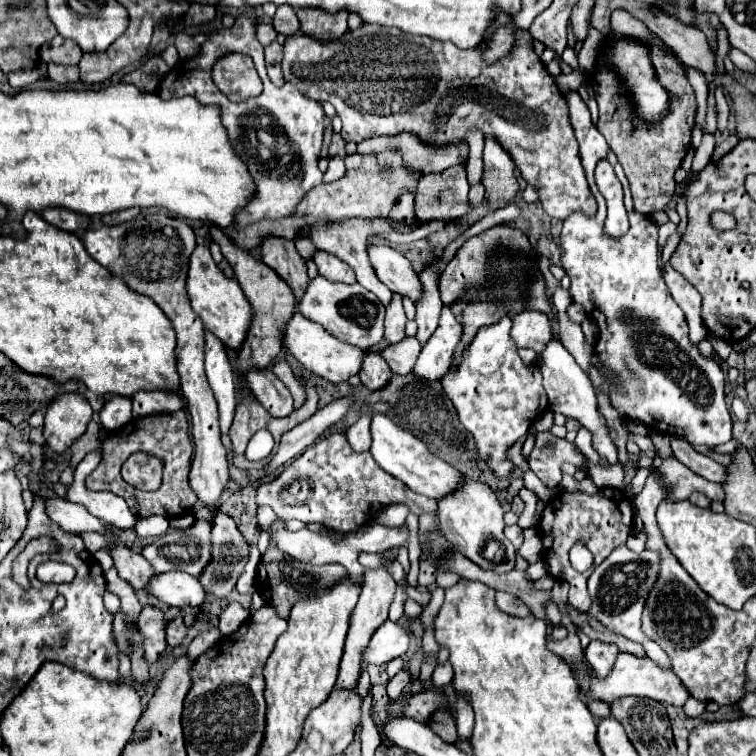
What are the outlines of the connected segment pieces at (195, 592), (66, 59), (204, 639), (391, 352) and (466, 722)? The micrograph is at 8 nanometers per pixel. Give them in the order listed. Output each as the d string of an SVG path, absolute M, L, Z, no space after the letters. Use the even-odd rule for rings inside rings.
M168 571L168 573L152 575L146 587L142 589L142 593L170 607L180 607L180 609L198 607L206 599L200 581L192 575L186 575L184 571Z
M56 35L52 41L46 41L40 51L40 59L44 63L76 65L80 61L80 57L82 57L82 49L74 41L64 39L60 35Z
M212 629L212 631L204 631L204 633L200 633L198 637L194 637L194 641L190 643L190 647L188 647L188 651L186 651L186 657L192 661L196 661L200 655L202 655L202 651L206 651L206 649L210 649L214 643L218 641L218 629Z
M404 337L400 343L384 347L380 351L380 355L388 361L388 365L394 373L408 375L408 373L412 373L420 351L422 351L422 343L416 337Z
M456 699L456 709L458 709L458 719L456 719L458 737L468 741L470 739L470 731L474 727L474 711L470 711L470 705L462 703L460 699Z

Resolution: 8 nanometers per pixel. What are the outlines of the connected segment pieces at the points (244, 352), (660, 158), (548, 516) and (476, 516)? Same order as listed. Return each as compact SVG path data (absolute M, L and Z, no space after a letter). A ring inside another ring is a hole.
M212 225L210 235L222 247L222 255L232 265L232 269L236 273L236 279L238 279L246 299L250 301L252 311L254 311L248 335L246 335L246 339L242 343L242 349L240 349L240 371L246 371L246 367L256 367L256 365L258 367L268 367L282 353L282 343L280 343L282 327L284 327L286 319L294 313L296 297L294 297L290 285L284 279L280 279L280 275L272 267L258 261L252 255L250 249L238 247L224 229Z
M642 41L644 45L650 47L652 51L652 63L656 65L656 73L660 77L660 83L666 85L670 93L670 115L662 119L662 123L656 125L644 125L642 121L636 119L632 113L630 101L624 99L624 87L604 67L600 67L600 73L594 77L594 91L596 91L596 101L600 107L600 121L598 121L598 131L606 137L610 149L616 153L620 165L624 167L624 173L630 181L630 191L634 199L634 209L652 215L656 211L664 211L666 205L670 203L674 195L674 173L680 167L688 147L690 147L690 135L694 129L694 113L696 113L696 101L692 87L688 85L684 77L684 69L676 63L674 57L662 53L656 45L650 45Z
M558 493L554 499L548 501L548 505L542 513L538 533L540 533L540 537L550 537L552 539L546 547L546 551L544 551L544 561L548 563L550 573L556 579L564 579L564 581L570 583L568 603L572 603L572 607L576 607L580 611L590 609L590 595L588 595L588 589L586 589L586 581L588 581L590 573L618 545L626 545L626 539L632 531L632 525L624 523L624 517L622 517L622 511L620 511L618 503L620 503L618 497L604 497L602 493L596 493L596 495ZM576 539L582 539L594 555L594 565L586 573L578 573L568 561L568 549L576 543Z
M464 479L452 493L438 499L438 519L440 519L442 535L470 561L474 561L482 569L492 569L496 573L510 571L514 567L514 555L516 555L512 543L502 533L502 529L504 529L502 513L504 513L502 505L496 497L496 493L492 491L492 487L478 483L478 481L472 481L472 479ZM490 537L498 539L504 547L504 555L500 561L488 561L484 557L484 549L486 549Z

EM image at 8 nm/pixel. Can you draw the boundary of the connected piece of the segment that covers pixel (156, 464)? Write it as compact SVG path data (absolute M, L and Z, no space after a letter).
M132 453L122 465L122 479L140 491L154 491L160 487L162 465L162 459L156 455Z

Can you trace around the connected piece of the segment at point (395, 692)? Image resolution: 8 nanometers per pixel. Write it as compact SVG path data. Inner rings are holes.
M400 671L396 677L390 679L390 683L388 683L388 687L386 687L386 693L388 693L390 703L394 703L394 701L400 697L400 693L402 693L402 689L408 685L408 681L410 681L410 673L406 673L406 671Z

